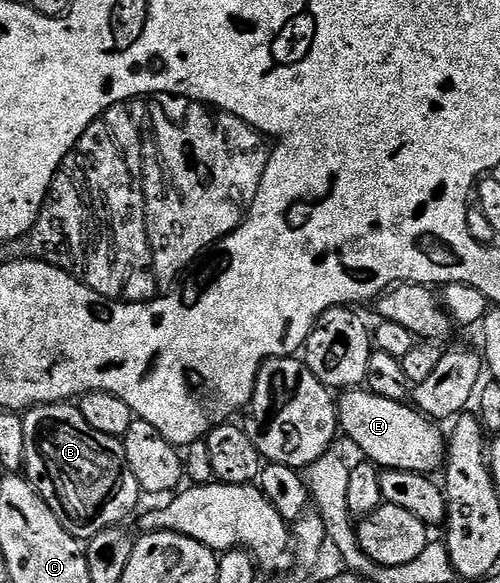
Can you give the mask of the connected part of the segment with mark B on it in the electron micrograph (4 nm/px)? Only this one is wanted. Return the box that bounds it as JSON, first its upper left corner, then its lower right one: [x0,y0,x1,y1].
[23,402,141,542]

